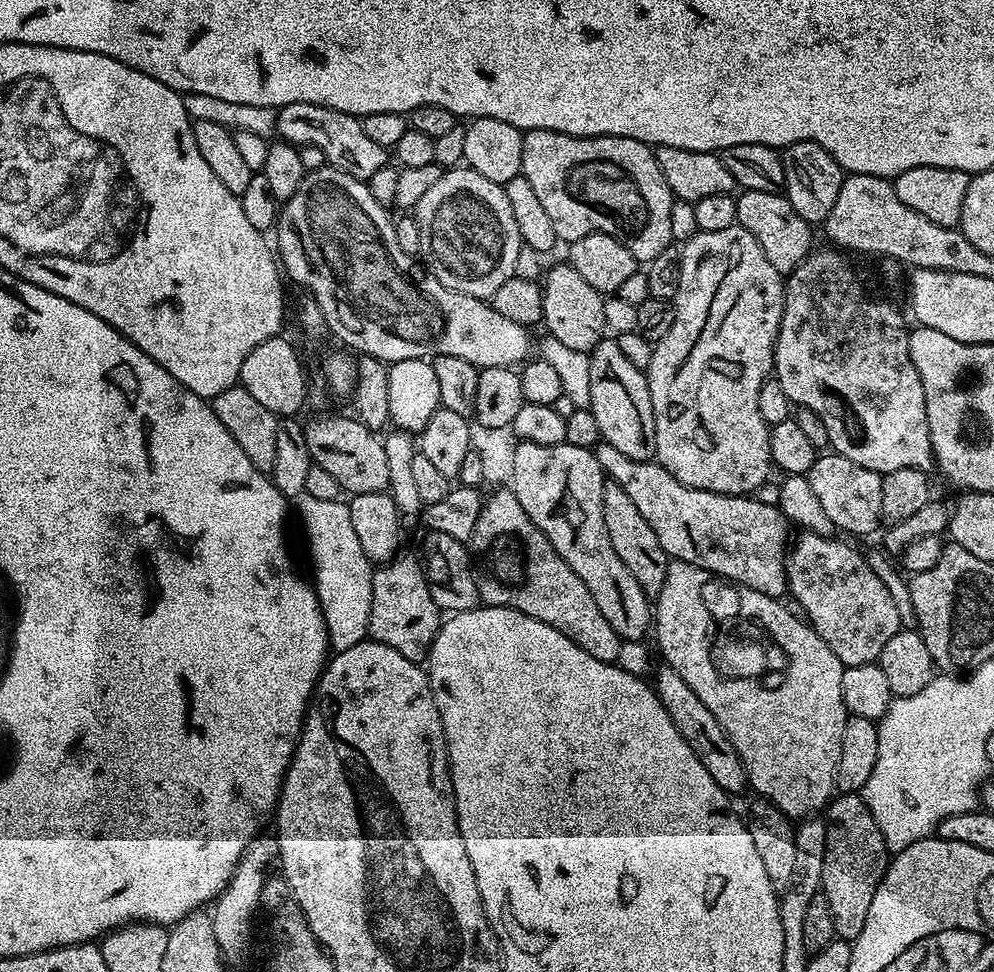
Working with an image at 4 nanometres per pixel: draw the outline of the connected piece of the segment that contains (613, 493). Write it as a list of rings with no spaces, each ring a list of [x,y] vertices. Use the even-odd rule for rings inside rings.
[[[607,481],[603,490],[603,522],[606,523],[606,532],[610,537],[610,544],[618,558],[625,563],[630,574],[637,578],[642,590],[650,598],[661,592],[665,582],[666,570],[670,558],[662,550],[658,536],[654,534],[646,518],[638,511],[630,496],[617,483]]]

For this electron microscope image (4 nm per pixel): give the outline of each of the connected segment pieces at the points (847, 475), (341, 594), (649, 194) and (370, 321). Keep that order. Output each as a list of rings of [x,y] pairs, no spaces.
[[[820,454],[806,475],[822,510],[826,510],[830,522],[834,522],[841,533],[853,532],[856,536],[868,536],[882,524],[881,473],[872,472],[866,466],[858,466],[858,462],[850,462],[850,458],[839,454]]]
[[[303,491],[294,498],[294,508],[300,512],[308,536],[308,548],[316,570],[314,587],[327,624],[329,645],[335,651],[350,649],[368,636],[370,606],[373,602],[373,565],[355,536],[345,501],[317,498]]]
[[[529,128],[524,132],[520,170],[542,202],[546,214],[554,221],[557,241],[571,242],[595,232],[610,234],[618,238],[638,262],[658,258],[658,254],[673,243],[670,210],[674,197],[658,166],[655,151],[641,140],[625,136],[571,136],[554,130]]]
[[[316,166],[311,170],[305,171],[298,190],[294,190],[292,197],[279,209],[278,219],[274,225],[274,237],[276,236],[274,248],[278,253],[279,263],[282,265],[287,279],[289,276],[294,283],[301,284],[308,291],[305,293],[311,299],[318,302],[318,306],[324,315],[324,320],[327,322],[329,333],[344,342],[346,344],[344,346],[348,347],[351,351],[358,350],[357,353],[372,356],[376,360],[382,360],[386,364],[393,364],[398,361],[450,356],[465,358],[465,360],[475,365],[477,369],[504,368],[519,365],[529,355],[529,353],[527,354],[528,340],[524,337],[524,332],[526,332],[525,325],[510,322],[510,318],[504,318],[502,314],[498,314],[492,308],[491,303],[484,301],[479,296],[464,296],[461,292],[455,292],[446,286],[442,286],[442,282],[438,282],[438,278],[434,278],[417,257],[406,254],[406,250],[402,250],[402,246],[398,246],[396,226],[393,217],[388,217],[388,212],[389,209],[385,205],[380,204],[378,198],[374,198],[374,194],[370,194],[365,181],[354,178],[350,174],[346,174],[342,170],[331,166]]]

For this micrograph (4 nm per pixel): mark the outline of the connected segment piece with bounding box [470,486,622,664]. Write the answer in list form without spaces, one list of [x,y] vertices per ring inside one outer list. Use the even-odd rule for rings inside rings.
[[[500,486],[493,492],[496,493],[489,500],[487,497],[483,501],[470,541],[481,601],[493,608],[509,608],[538,618],[538,622],[546,622],[546,626],[566,634],[570,642],[598,658],[598,662],[615,664],[622,641],[614,626],[606,622],[602,610],[598,610],[594,598],[590,598],[586,582],[566,566],[546,534],[530,522],[530,514],[518,506],[511,487]]]

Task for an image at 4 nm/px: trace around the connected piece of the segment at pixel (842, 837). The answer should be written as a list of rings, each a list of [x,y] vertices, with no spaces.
[[[840,794],[827,805],[826,862],[822,862],[822,900],[828,903],[828,916],[837,937],[855,942],[866,926],[870,902],[874,902],[876,888],[882,882],[884,871],[890,863],[890,853],[882,838],[874,814],[866,806],[863,795]]]

